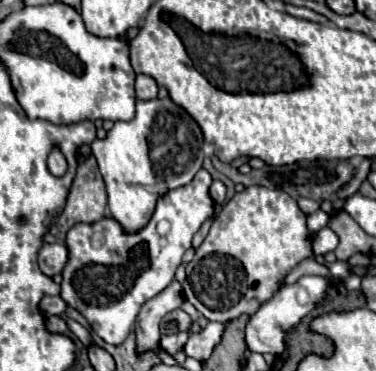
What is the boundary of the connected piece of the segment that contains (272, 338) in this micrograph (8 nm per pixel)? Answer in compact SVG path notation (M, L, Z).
M302 276L298 282L284 286L276 292L276 296L262 304L262 308L250 316L246 324L246 344L250 352L260 352L260 354L282 354L286 350L286 334L292 332L304 316L308 316L314 308L324 306L328 300L328 288L330 280L324 276Z

